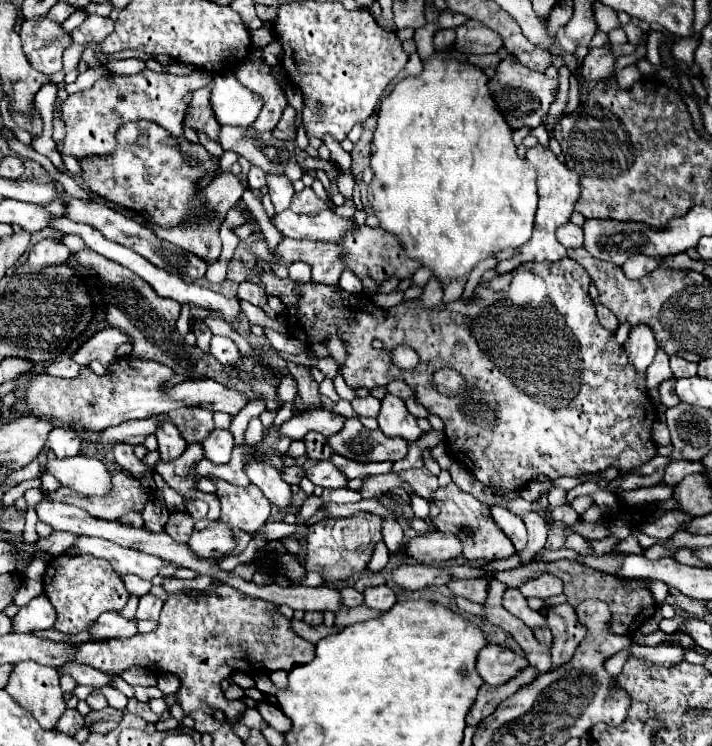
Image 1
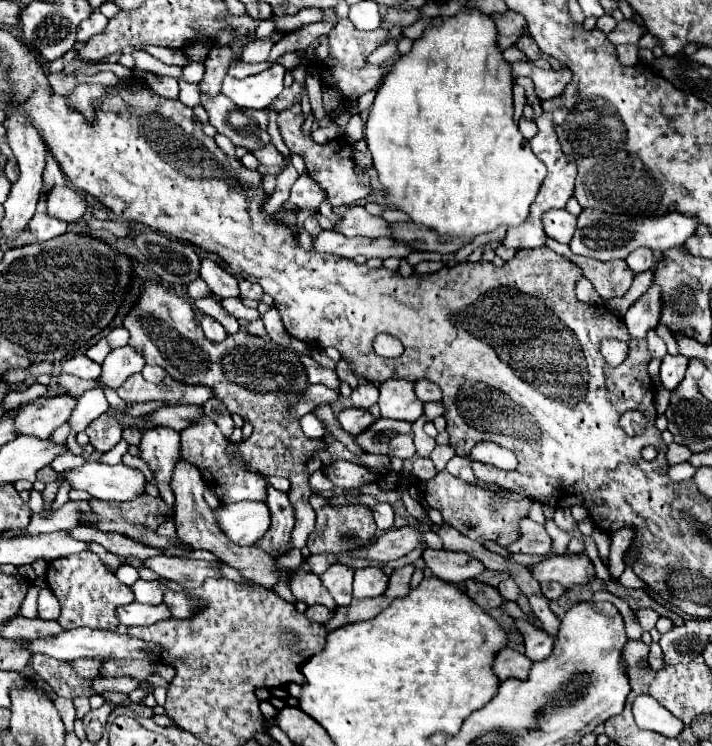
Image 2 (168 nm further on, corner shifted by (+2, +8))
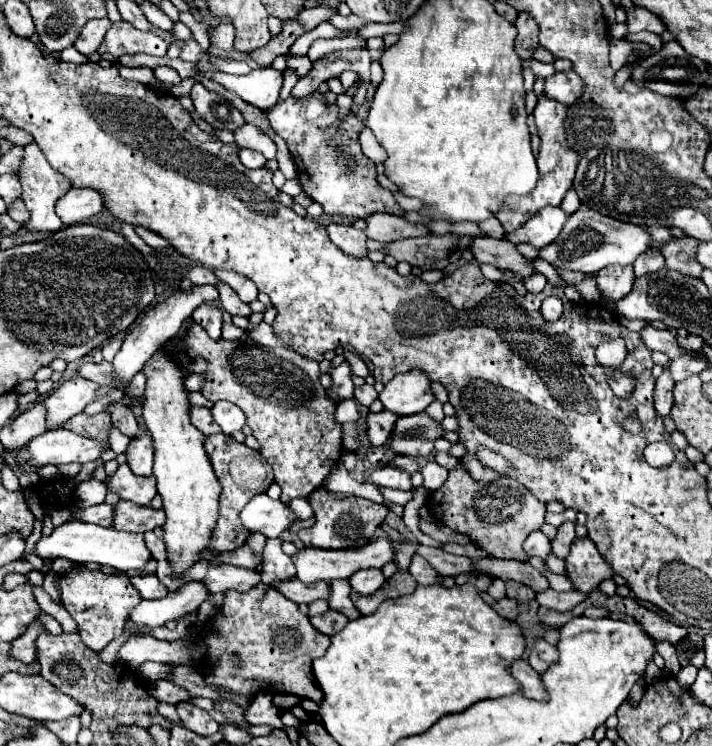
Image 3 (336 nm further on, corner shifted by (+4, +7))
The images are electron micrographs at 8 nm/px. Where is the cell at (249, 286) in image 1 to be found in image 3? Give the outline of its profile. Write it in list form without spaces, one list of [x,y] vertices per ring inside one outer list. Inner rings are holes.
[[[215,271],[215,275],[223,281],[223,283],[227,283],[239,297],[241,297],[241,301],[245,301],[245,303],[251,303],[251,301],[255,301],[257,299],[257,287],[255,287],[255,283],[251,281],[251,279],[247,279],[247,277],[243,277],[243,275],[237,275],[237,273],[233,273],[233,271]]]

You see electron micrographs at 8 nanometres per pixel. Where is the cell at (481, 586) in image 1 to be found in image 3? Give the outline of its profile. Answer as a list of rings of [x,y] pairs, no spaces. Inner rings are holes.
[[[481,593],[481,597],[483,597],[501,617],[505,617],[505,619],[517,619],[517,615],[519,615],[519,603],[517,603],[517,601],[513,601],[513,599],[509,599],[509,597],[503,597],[501,601],[495,601],[495,599],[489,597],[487,593]]]

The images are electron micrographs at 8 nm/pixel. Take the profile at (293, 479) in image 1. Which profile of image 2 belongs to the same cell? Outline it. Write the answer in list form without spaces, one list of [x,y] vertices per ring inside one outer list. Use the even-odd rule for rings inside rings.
[[[149,280],[141,284],[141,294],[129,314],[123,318],[123,326],[129,330],[129,346],[133,346],[147,364],[165,368],[177,382],[183,384],[207,384],[215,390],[215,396],[223,400],[229,412],[239,414],[253,424],[251,438],[232,443],[231,456],[239,456],[247,470],[263,476],[285,476],[291,480],[289,498],[295,508],[295,528],[291,532],[289,546],[303,548],[307,536],[315,526],[315,512],[309,504],[311,488],[305,472],[307,458],[321,448],[327,448],[323,440],[309,440],[301,432],[299,422],[287,416],[291,404],[295,404],[307,386],[307,374],[297,356],[285,352],[269,338],[251,336],[239,330],[227,336],[223,344],[215,344],[205,338],[201,326],[195,324],[191,304],[179,296],[173,296],[161,284]]]

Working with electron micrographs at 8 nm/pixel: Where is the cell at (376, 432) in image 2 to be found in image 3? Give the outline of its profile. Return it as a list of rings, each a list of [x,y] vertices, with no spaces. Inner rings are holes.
[[[425,411],[401,417],[397,421],[389,447],[397,455],[411,455],[411,457],[425,457],[435,451],[435,439],[443,437],[441,421],[431,419]]]

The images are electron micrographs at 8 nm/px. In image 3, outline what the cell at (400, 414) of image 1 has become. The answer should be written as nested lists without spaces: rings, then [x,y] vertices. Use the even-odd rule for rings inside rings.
[[[421,369],[395,375],[385,385],[379,399],[387,411],[393,411],[399,415],[421,413],[435,401],[431,391],[431,379]]]

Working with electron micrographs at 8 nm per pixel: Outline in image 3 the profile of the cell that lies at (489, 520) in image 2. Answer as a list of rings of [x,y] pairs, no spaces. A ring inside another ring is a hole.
[[[463,465],[449,471],[445,485],[429,495],[429,505],[439,523],[469,535],[475,545],[497,559],[529,561],[523,551],[523,541],[531,531],[541,529],[545,523],[545,503],[537,501],[521,483],[505,475],[495,481],[473,481]]]

